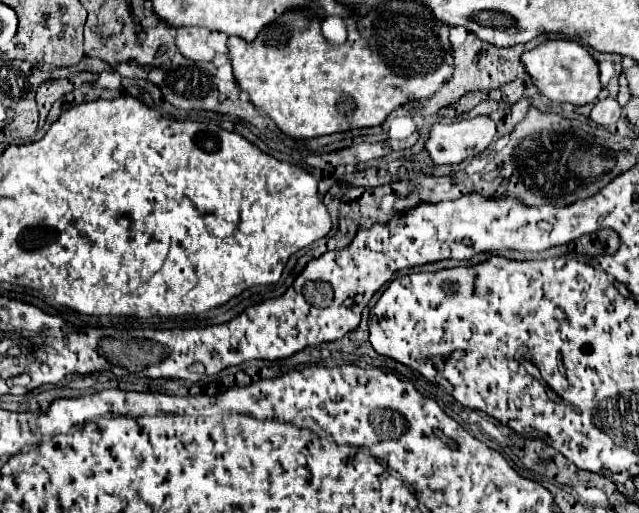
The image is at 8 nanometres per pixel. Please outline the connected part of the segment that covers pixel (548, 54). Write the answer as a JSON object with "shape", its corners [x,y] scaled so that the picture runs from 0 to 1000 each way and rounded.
{"shape":[[[853,78],[840,94],[818,101],[815,121],[831,148],[834,164],[844,172],[850,187],[869,199],[890,199],[900,207],[912,207],[919,199],[928,199],[941,179],[937,160],[937,133],[934,121],[925,113],[925,105],[900,78]]]}

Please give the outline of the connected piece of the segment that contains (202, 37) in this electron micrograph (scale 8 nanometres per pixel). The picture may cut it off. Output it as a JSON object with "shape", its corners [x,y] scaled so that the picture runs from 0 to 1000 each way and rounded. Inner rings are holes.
{"shape":[[[296,51],[296,55],[277,55],[274,58],[274,86],[280,101],[302,117],[302,121],[330,121],[336,101],[324,90],[324,70],[330,62],[321,55]]]}

